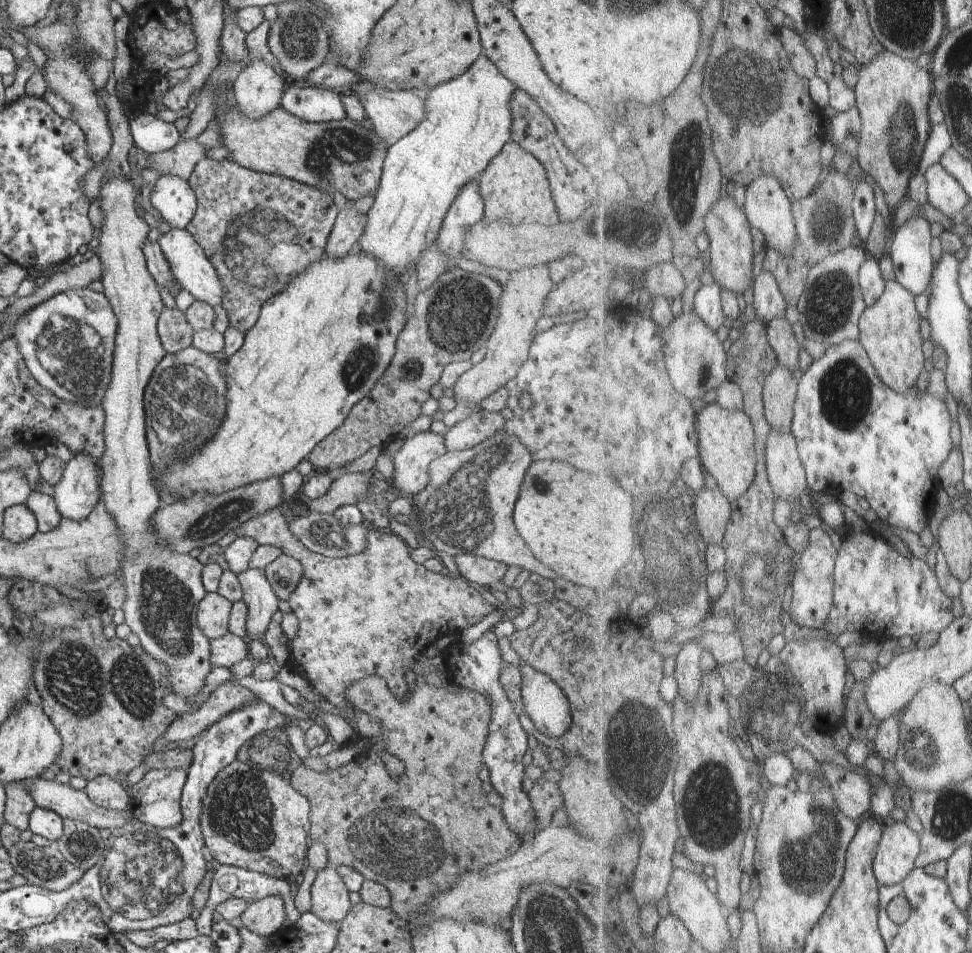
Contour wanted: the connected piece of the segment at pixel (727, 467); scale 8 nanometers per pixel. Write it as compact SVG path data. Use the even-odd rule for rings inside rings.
M714 402L699 416L699 430L707 471L734 502L746 496L758 478L758 429L753 419L745 411L734 411Z

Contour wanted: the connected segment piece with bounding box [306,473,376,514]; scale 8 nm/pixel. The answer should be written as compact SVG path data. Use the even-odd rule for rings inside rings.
M367 473L344 474L338 480L334 480L330 489L321 498L307 502L307 510L315 510L317 513L333 514L340 506L348 504L358 505L362 498L366 498L368 488L371 486L370 478L376 474Z

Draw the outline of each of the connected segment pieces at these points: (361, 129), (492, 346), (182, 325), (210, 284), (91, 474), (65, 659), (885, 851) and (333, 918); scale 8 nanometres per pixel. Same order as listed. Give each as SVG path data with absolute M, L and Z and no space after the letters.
M231 103L220 116L222 145L232 154L234 162L260 173L284 176L308 186L314 186L334 197L342 194L348 201L357 201L368 192L359 192L360 186L379 182L389 144L378 138L375 128L360 124L356 117L338 121L307 122L286 112L282 106L254 120L242 114Z
M544 264L526 266L510 272L510 280L502 287L495 330L486 344L488 352L482 362L473 365L458 378L453 386L456 399L480 404L518 375L522 364L528 359L530 346L537 335L536 325L545 310L545 300L552 290L552 285L549 268Z
M177 307L163 308L157 332L165 352L173 354L191 347L195 334L184 313Z
M172 228L166 234L160 235L156 245L162 250L171 274L174 278L178 278L182 289L187 290L195 299L206 302L212 307L222 304L222 282L218 272L190 232L182 228Z
M76 454L65 464L62 478L54 486L59 514L72 521L87 518L100 500L100 467L88 454Z
M84 606L87 615L80 620L79 624L74 628L63 628L53 631L47 630L43 636L37 640L38 652L34 654L34 683L37 685L38 694L41 695L42 704L46 716L48 716L53 726L57 728L58 734L62 738L62 752L58 754L57 764L58 770L65 771L66 774L72 776L81 775L82 778L88 780L94 779L99 775L109 775L110 778L114 778L116 781L120 781L122 784L127 785L126 779L129 772L138 767L148 754L153 752L154 742L161 741L164 732L170 727L172 722L175 722L177 714L166 708L162 703L162 697L171 692L169 689L169 668L166 664L158 662L150 654L144 652L142 646L130 646L126 639L120 639L118 637L107 640L103 636L101 609L93 606Z
M897 822L886 828L885 837L879 846L879 856L875 862L877 877L883 885L899 884L907 880L918 868L918 860L923 854L923 836L909 825L907 822Z
M329 865L318 871L314 878L310 911L324 922L340 923L352 906L349 893L336 867Z

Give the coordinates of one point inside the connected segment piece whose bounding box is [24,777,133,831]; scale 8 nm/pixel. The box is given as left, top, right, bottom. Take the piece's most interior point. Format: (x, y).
(68, 803)

